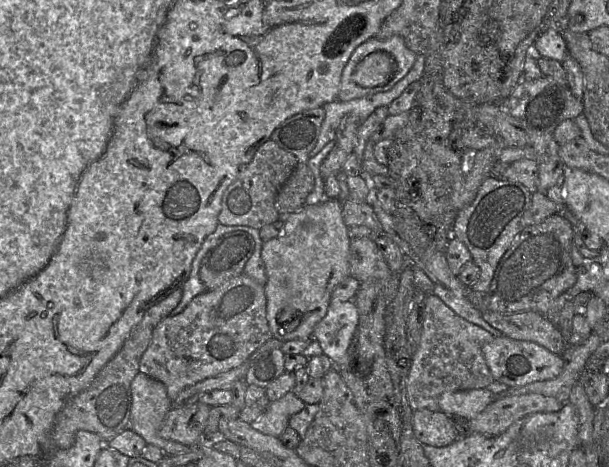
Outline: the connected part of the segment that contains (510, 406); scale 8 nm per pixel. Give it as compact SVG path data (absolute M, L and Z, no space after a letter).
M521 394L494 400L470 420L471 433L496 437L513 423L536 413L558 412L564 403L551 396Z

